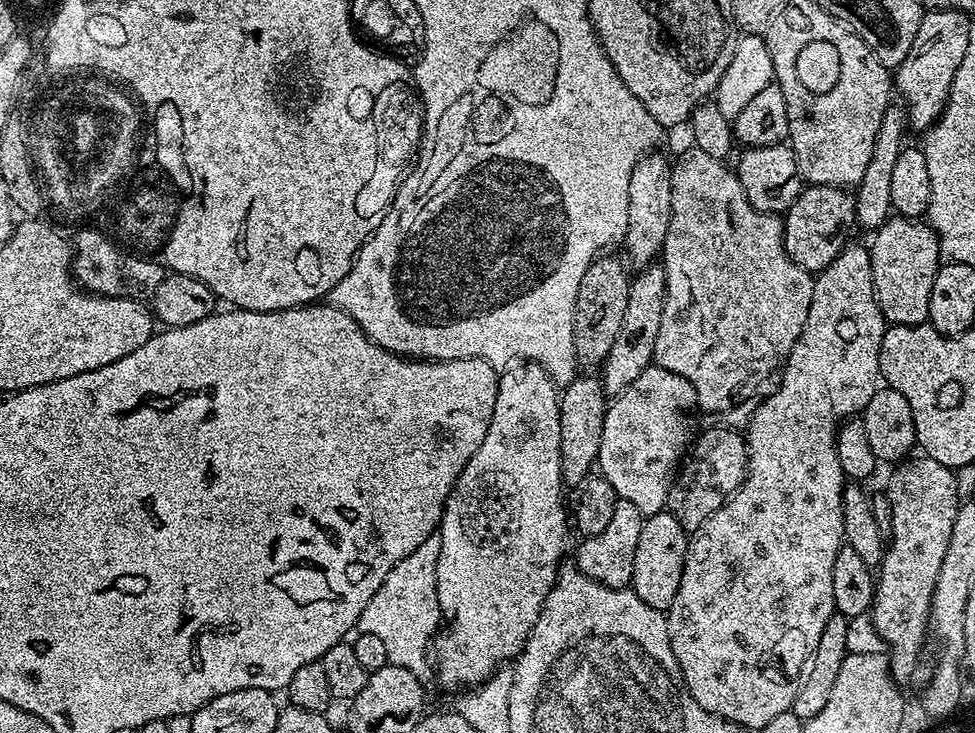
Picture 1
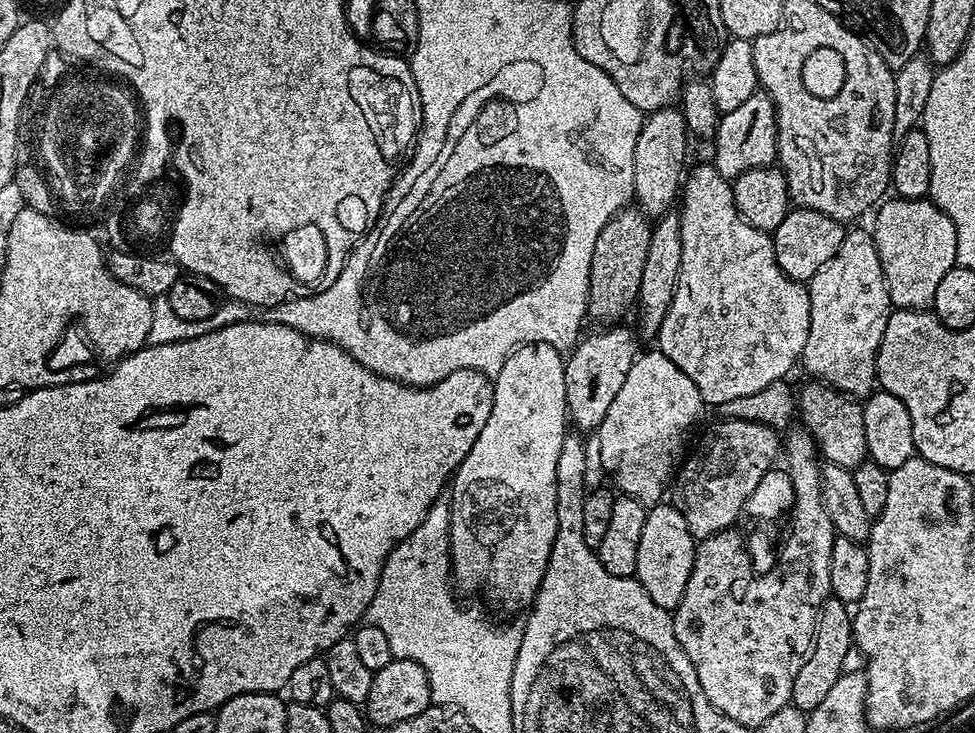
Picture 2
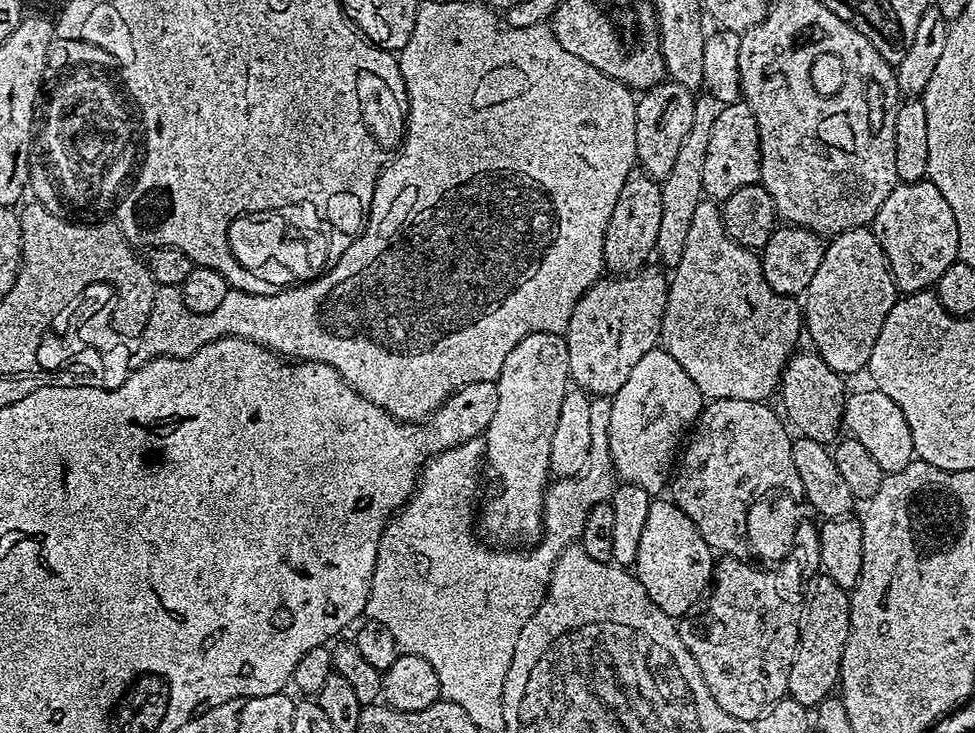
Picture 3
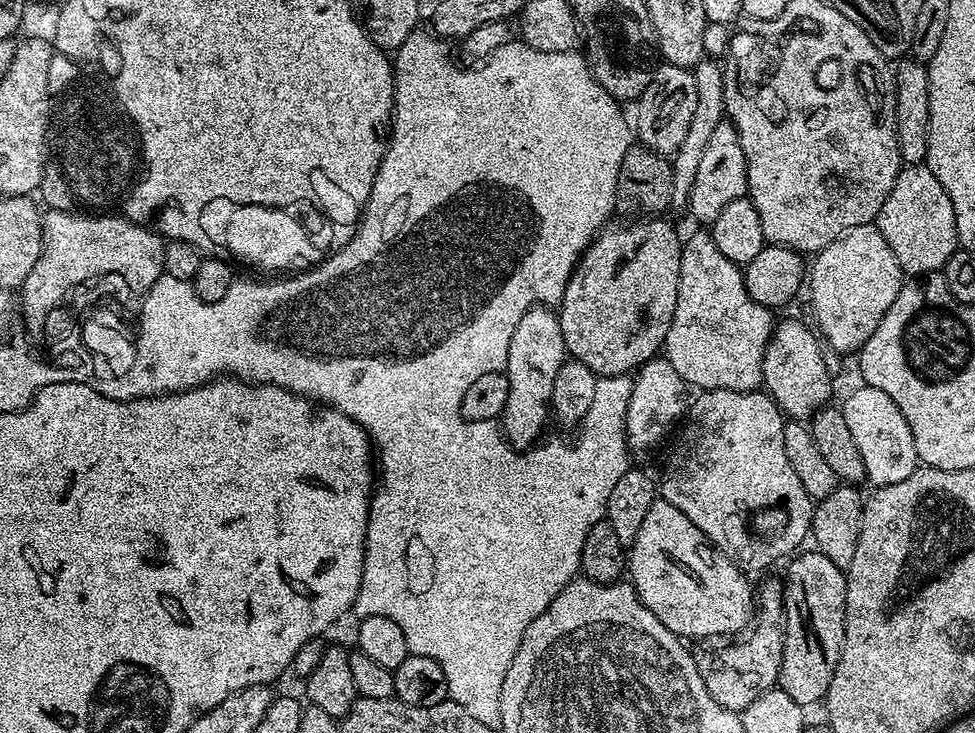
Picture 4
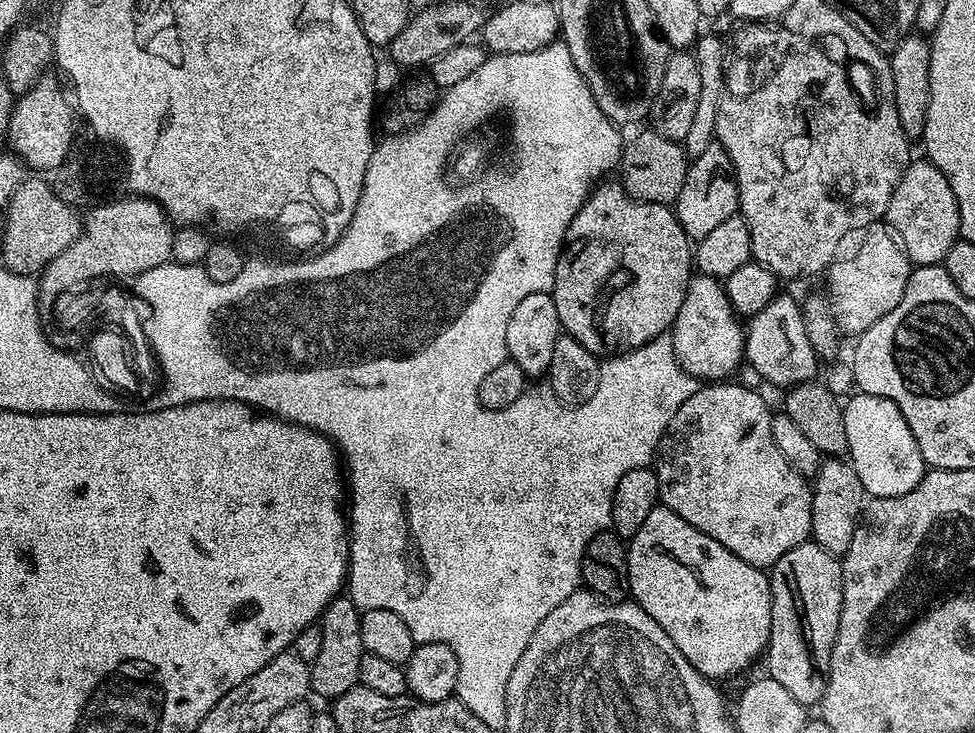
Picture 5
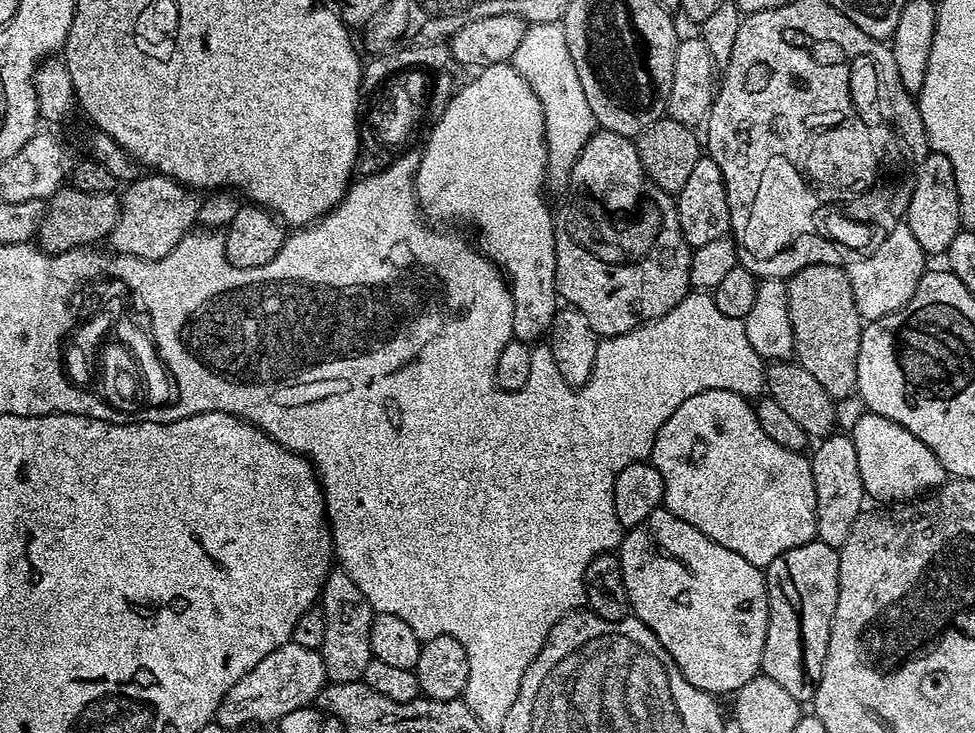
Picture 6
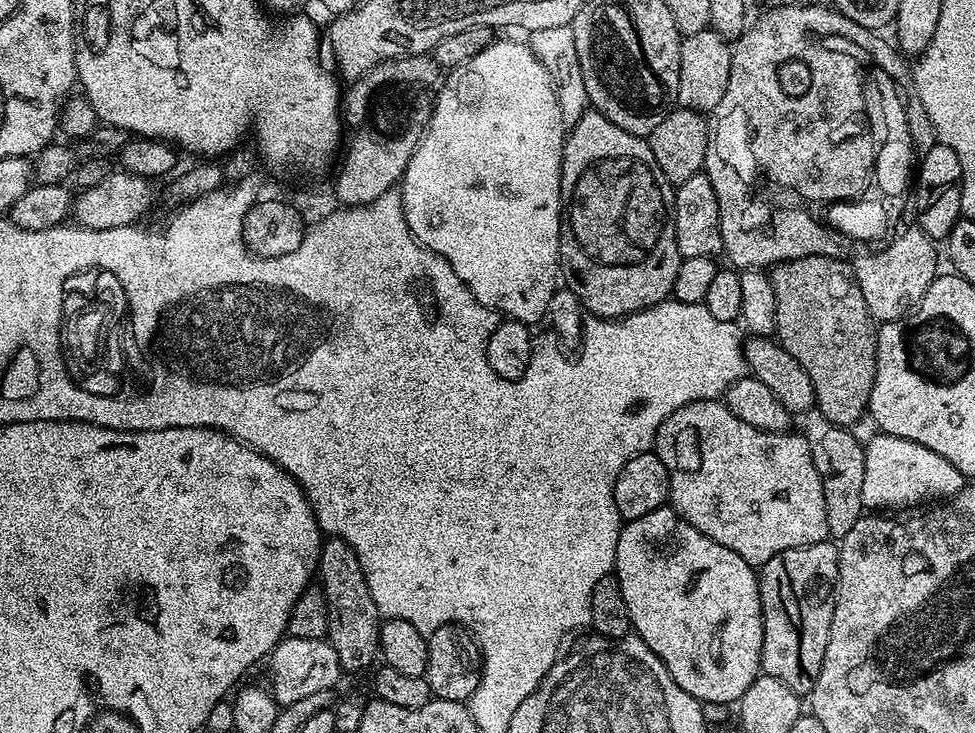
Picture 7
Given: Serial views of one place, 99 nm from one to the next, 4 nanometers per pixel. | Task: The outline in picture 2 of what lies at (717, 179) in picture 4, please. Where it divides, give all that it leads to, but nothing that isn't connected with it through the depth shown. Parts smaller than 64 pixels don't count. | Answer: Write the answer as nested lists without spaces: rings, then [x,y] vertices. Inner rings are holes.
[[[757,90],[750,94],[742,106],[723,113],[719,124],[716,125],[714,145],[716,149],[710,157],[711,163],[718,170],[718,174],[735,178],[746,174],[746,170],[766,168],[777,163],[776,139],[778,126],[776,125],[776,107],[768,97],[768,93]]]

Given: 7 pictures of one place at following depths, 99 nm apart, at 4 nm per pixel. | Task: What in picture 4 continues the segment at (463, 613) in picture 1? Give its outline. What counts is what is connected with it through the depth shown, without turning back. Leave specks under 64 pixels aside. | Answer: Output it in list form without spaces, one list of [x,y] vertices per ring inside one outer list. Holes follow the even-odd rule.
[[[537,306],[524,313],[522,322],[514,330],[508,347],[508,363],[506,375],[510,382],[510,394],[506,398],[506,406],[502,413],[502,432],[509,444],[513,446],[532,446],[541,439],[540,431],[544,428],[548,416],[550,420],[550,405],[554,394],[554,374],[564,365],[566,349],[562,338],[562,326],[559,315],[551,307]]]

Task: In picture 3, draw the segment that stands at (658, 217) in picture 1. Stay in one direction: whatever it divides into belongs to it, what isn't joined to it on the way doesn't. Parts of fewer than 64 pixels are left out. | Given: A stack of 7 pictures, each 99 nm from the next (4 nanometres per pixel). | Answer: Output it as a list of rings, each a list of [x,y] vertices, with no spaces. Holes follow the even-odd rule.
[[[670,79],[655,84],[637,99],[636,159],[643,175],[651,176],[659,182],[666,178],[666,174],[670,174],[678,149],[682,147],[682,142],[686,142],[686,134],[690,134],[690,125],[694,122],[695,101],[693,89]]]

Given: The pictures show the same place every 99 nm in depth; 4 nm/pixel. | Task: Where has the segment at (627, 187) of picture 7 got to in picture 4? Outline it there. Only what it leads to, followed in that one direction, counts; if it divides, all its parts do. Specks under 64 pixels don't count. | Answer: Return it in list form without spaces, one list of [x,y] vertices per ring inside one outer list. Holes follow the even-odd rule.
[[[644,218],[639,222],[620,222],[624,224],[609,223],[596,233],[588,249],[580,258],[579,264],[568,279],[564,297],[558,305],[558,315],[562,326],[562,338],[567,355],[573,360],[581,360],[598,378],[601,376],[627,376],[639,370],[646,361],[653,359],[663,349],[664,339],[670,330],[670,322],[674,322],[674,306],[678,306],[678,278],[680,277],[680,250],[682,236],[676,233],[672,224],[667,224],[664,218]]]

